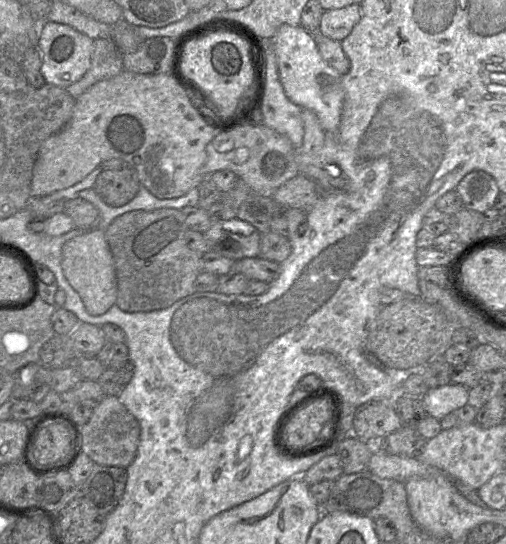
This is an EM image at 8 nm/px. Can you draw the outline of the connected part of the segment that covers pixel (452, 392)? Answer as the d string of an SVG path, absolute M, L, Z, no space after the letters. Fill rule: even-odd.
M449 383L429 389L421 399L427 415L441 420L450 412L468 404L468 398L468 388Z

